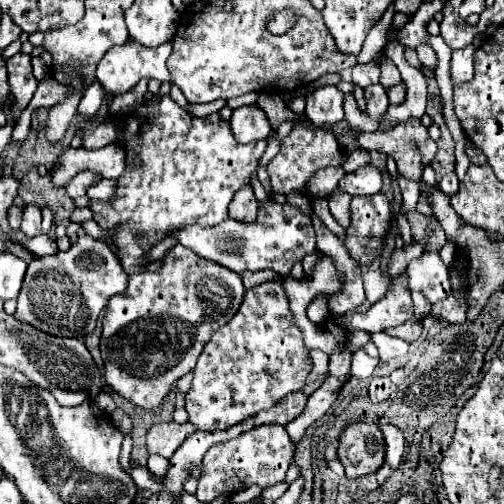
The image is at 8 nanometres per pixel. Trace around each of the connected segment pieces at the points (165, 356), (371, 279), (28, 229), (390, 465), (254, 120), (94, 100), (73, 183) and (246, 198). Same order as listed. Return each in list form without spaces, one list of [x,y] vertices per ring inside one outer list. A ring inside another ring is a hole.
[[[181,244],[169,250],[163,260],[165,264],[159,272],[141,272],[131,276],[127,290],[109,300],[101,334],[105,382],[119,396],[147,410],[159,408],[161,402],[165,402],[171,386],[195,368],[197,358],[203,346],[209,342],[211,334],[235,316],[237,308],[241,306],[241,296],[245,294],[245,286],[241,288],[241,276],[237,272],[201,258]]]
[[[359,264],[359,268],[361,268],[361,274],[363,274],[365,296],[373,304],[373,302],[377,302],[379,298],[385,296],[385,292],[389,290],[391,280],[389,278],[383,278],[381,272],[373,264],[367,264],[367,266],[365,264]]]
[[[25,204],[25,212],[23,212],[23,222],[19,228],[27,238],[33,238],[37,234],[41,234],[41,210],[33,204]]]
[[[381,426],[381,430],[383,430],[385,442],[387,442],[387,454],[385,454],[385,464],[381,466],[381,472],[377,472],[377,482],[383,486],[387,482],[387,478],[399,468],[405,440],[403,440],[401,430],[395,426]]]
[[[255,104],[241,106],[241,108],[233,110],[231,128],[233,128],[235,138],[241,144],[247,144],[253,140],[263,140],[269,136],[269,130],[271,130],[267,114]]]
[[[99,82],[91,84],[91,86],[87,88],[87,92],[85,92],[85,96],[81,98],[77,112],[79,112],[81,116],[85,116],[87,120],[93,120],[93,118],[95,118],[95,114],[101,110],[101,104],[103,104],[101,93],[104,92],[103,87]]]
[[[81,172],[77,174],[75,178],[71,178],[67,184],[65,184],[65,192],[71,196],[71,198],[77,198],[77,196],[83,196],[87,192],[87,188],[91,184],[95,184],[97,180],[101,180],[101,176],[93,174],[93,172]]]
[[[247,184],[233,196],[229,204],[229,216],[233,220],[253,220],[253,216],[257,216],[257,208],[259,204],[253,194],[253,188]]]

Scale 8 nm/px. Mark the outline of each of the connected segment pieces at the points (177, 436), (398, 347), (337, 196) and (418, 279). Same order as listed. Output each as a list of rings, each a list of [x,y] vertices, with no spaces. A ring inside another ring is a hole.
[[[167,422],[167,424],[155,424],[147,432],[147,448],[149,454],[161,454],[165,458],[171,458],[173,452],[185,442],[195,432],[193,424],[177,424],[177,422]]]
[[[381,332],[381,334],[371,334],[371,342],[377,344],[381,362],[389,362],[389,360],[403,358],[403,356],[409,352],[409,342],[405,342],[405,340],[401,340],[401,338],[391,338],[391,336],[387,336],[385,332]]]
[[[333,192],[329,196],[329,208],[331,208],[331,214],[333,218],[341,224],[341,226],[349,226],[351,224],[351,212],[349,212],[349,194],[343,194],[343,192]]]
[[[425,252],[409,264],[409,288],[425,294],[425,300],[431,304],[451,294],[449,268],[443,264],[439,252]]]

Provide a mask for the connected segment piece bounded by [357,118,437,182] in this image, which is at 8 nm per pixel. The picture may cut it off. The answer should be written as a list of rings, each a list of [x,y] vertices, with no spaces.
[[[411,118],[411,120],[397,124],[395,128],[385,130],[385,132],[381,132],[381,130],[365,132],[357,138],[357,142],[359,142],[359,148],[377,148],[377,150],[383,150],[385,154],[389,154],[397,162],[399,174],[407,180],[413,180],[413,182],[421,180],[425,166],[429,166],[437,154],[437,144],[429,138],[429,132],[425,126],[421,126],[419,118]]]

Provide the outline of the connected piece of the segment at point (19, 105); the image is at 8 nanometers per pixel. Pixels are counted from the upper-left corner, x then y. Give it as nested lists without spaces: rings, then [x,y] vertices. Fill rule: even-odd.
[[[15,54],[7,60],[7,72],[9,72],[9,86],[11,86],[11,110],[13,124],[17,124],[21,112],[29,106],[35,90],[37,80],[31,72],[31,56],[29,54]]]

